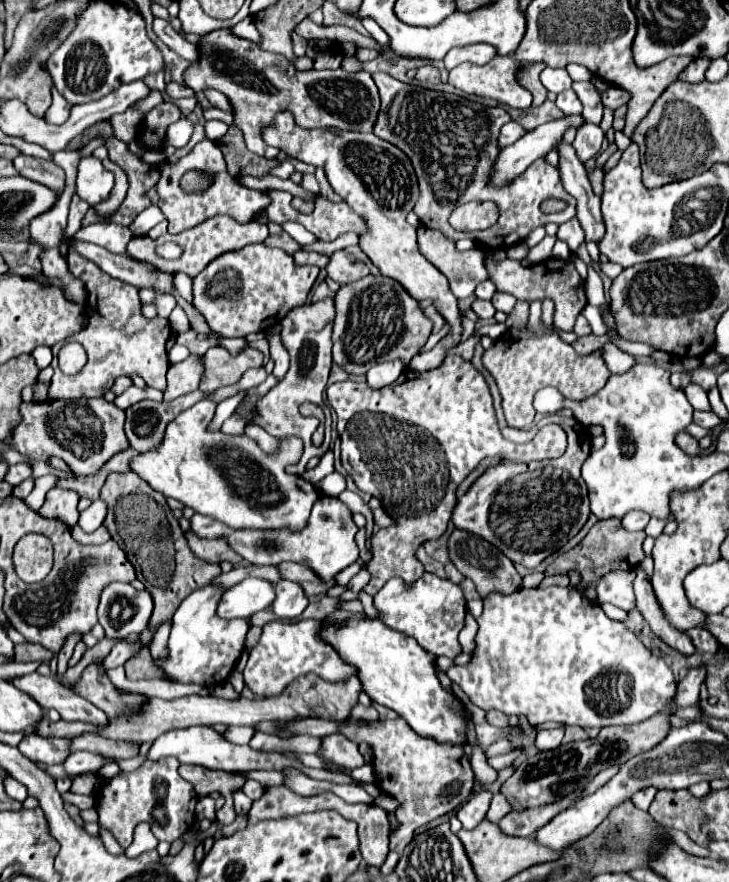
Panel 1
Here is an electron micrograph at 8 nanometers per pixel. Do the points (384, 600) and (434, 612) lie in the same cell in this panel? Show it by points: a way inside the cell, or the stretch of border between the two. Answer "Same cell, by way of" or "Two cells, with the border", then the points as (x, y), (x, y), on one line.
Same cell, by way of (427, 603)

